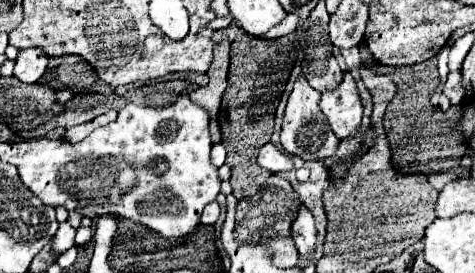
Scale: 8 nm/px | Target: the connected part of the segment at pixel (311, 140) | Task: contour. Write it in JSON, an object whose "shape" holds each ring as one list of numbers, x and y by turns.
{"shape":[[299,76,295,82,295,88,289,96,285,116,283,116,283,130,281,130,281,146,285,152,295,154,303,160,321,160,321,158,331,158,337,148,339,148,339,138,333,134,325,114,319,108,319,98,321,94,309,86,305,76]]}

